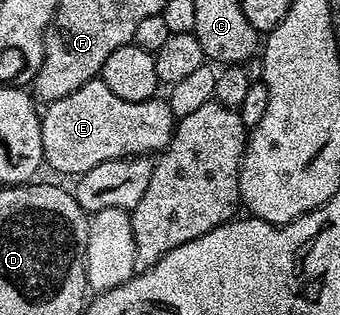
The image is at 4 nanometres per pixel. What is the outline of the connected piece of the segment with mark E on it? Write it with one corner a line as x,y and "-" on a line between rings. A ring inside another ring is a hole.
102,80
86,82
77,92
46,103
40,120
43,161
59,174
78,176
97,168
97,164
105,164
105,160
155,156
169,144
176,121
162,97
140,102
121,100

